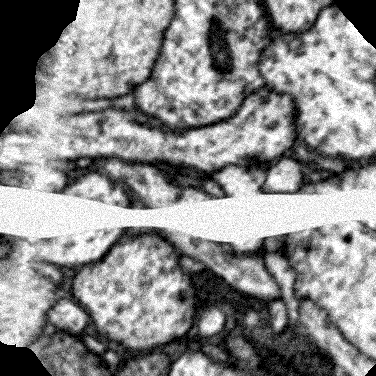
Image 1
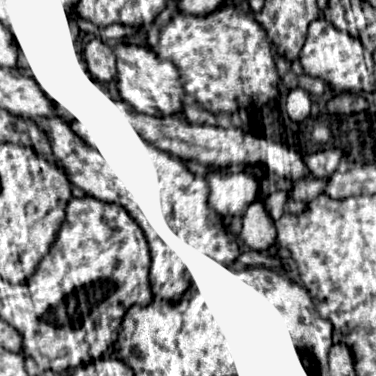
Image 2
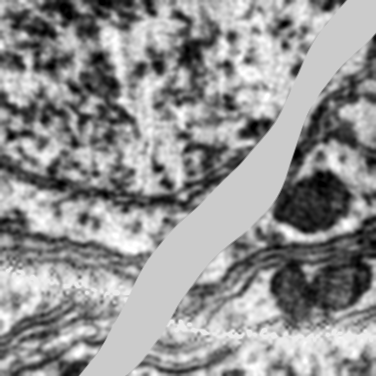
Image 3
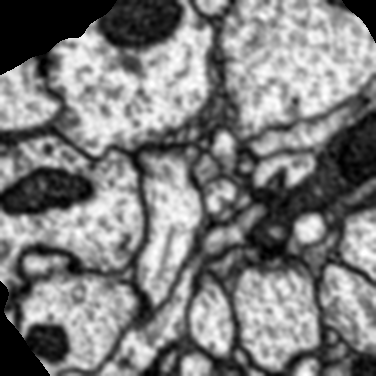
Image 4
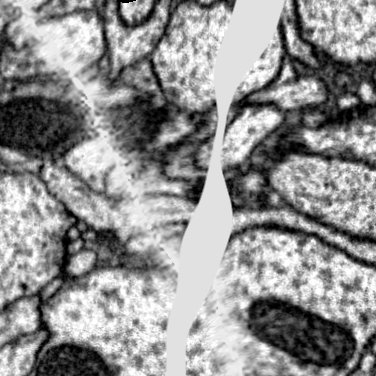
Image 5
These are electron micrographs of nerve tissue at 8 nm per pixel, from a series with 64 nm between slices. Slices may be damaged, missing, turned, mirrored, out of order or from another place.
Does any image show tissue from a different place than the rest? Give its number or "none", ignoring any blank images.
3

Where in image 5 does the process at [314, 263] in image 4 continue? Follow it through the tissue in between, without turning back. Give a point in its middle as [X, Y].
[140, 76]

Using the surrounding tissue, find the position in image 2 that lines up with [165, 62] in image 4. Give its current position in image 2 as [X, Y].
[221, 353]

